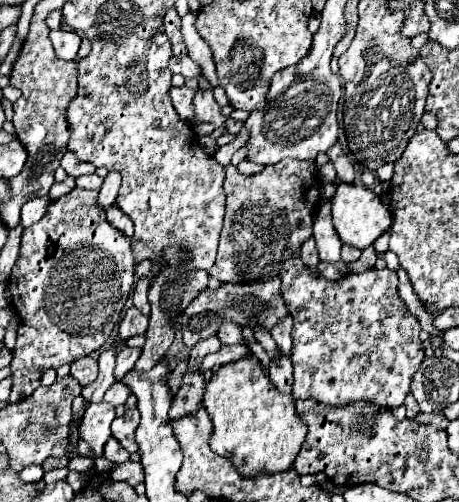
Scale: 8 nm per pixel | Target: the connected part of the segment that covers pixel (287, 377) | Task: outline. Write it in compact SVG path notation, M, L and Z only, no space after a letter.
M281 355L281 361L277 365L271 363L269 379L273 381L273 385L275 385L275 389L279 393L291 397L291 393L293 393L291 391L293 389L293 365L291 365L291 361L285 355Z

